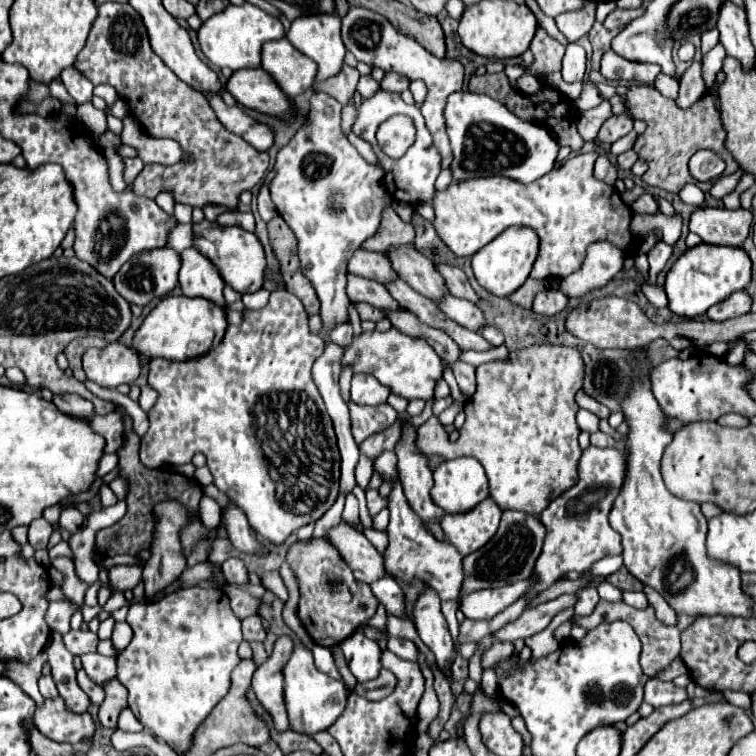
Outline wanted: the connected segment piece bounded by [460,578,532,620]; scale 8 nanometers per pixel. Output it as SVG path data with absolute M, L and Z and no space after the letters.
M526 578L522 582L506 584L502 588L472 592L470 596L466 596L462 600L460 609L466 618L490 620L492 616L496 616L498 612L508 608L508 604L518 600L522 596L522 592L526 592L530 588L530 584L532 584L532 580Z

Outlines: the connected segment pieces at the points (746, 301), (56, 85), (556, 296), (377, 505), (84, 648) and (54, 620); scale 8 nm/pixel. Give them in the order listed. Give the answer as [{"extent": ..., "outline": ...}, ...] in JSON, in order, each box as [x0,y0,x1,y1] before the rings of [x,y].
[{"extent":[706,290,752,322],"outline":[[[738,290],[732,296],[728,296],[726,300],[722,300],[720,304],[714,304],[706,314],[714,322],[722,322],[722,320],[746,314],[750,310],[750,304],[752,304],[752,298],[744,290]]]},{"extent":[49,78,76,104],"outline":[[[60,78],[54,79],[49,85],[49,88],[50,88],[51,96],[58,99],[62,104],[65,104],[65,103],[76,104],[74,99],[69,96]]]},{"extent":[532,288,568,316],"outline":[[[548,288],[548,290],[542,290],[542,292],[538,292],[534,296],[532,310],[538,312],[538,314],[544,314],[544,316],[550,316],[550,314],[556,314],[556,312],[564,310],[566,302],[568,300],[566,300],[566,296],[562,292]]]},{"extent":[366,490,388,516],"outline":[[[368,490],[368,492],[366,492],[366,500],[368,500],[368,510],[370,510],[372,516],[374,516],[376,512],[380,512],[382,508],[388,506],[388,498],[382,498],[378,490]]]},{"extent":[64,630,98,656],"outline":[[[70,630],[64,634],[64,644],[74,656],[82,656],[86,652],[96,652],[98,636],[94,632],[84,632],[84,630]]]},{"extent":[46,600,76,634],"outline":[[[70,600],[50,602],[48,612],[46,612],[46,620],[48,620],[52,630],[64,634],[66,630],[70,630],[70,618],[74,612],[76,612],[76,604]]]}]

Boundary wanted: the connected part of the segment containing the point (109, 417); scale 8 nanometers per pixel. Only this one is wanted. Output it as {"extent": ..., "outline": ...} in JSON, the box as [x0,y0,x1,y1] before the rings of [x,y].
{"extent":[90,412,124,452],"outline":[[[116,412],[104,414],[104,416],[92,416],[90,420],[90,428],[104,436],[106,444],[104,444],[104,452],[116,452],[122,442],[124,442],[124,424],[122,424],[122,416]]]}

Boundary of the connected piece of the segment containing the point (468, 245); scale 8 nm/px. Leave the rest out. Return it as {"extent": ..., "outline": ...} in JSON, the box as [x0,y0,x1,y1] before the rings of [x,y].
{"extent":[432,152,636,280],"outline":[[[596,152],[578,154],[530,184],[520,184],[520,182],[504,178],[504,176],[488,176],[488,178],[462,180],[462,182],[452,180],[444,192],[436,192],[432,198],[436,234],[456,256],[472,256],[480,248],[484,248],[488,242],[492,242],[506,228],[530,226],[532,230],[536,230],[536,234],[540,238],[540,256],[536,258],[530,276],[540,278],[540,280],[566,278],[568,274],[576,272],[586,258],[586,248],[598,240],[610,240],[614,246],[618,246],[626,252],[632,252],[636,246],[636,238],[630,232],[632,212],[622,202],[622,198],[614,186],[594,178],[592,164],[596,162],[596,158],[598,158]]]}

